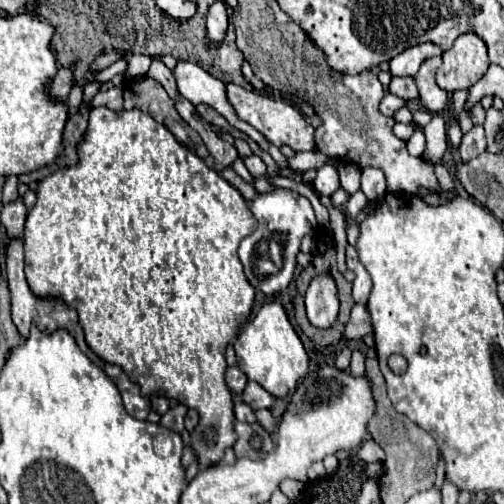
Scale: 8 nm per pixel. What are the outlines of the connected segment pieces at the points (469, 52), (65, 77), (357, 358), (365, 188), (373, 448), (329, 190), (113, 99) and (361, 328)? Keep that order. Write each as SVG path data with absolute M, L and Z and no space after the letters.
M476 33L460 35L452 49L442 55L442 59L444 61L436 73L436 81L448 93L470 89L490 65L486 43Z
M62 67L62 69L56 73L56 77L52 79L52 85L50 85L50 91L48 91L50 99L54 99L54 101L64 101L64 99L68 97L68 93L70 93L72 83L74 83L72 71Z
M358 349L352 351L352 363L350 363L352 375L362 375L362 373L364 373L364 359L366 359L366 357L364 357Z
M368 167L362 169L362 185L360 185L362 193L370 199L370 201L378 201L380 197L386 195L386 181L384 181L384 173L376 167Z
M368 439L368 441L356 451L356 455L358 455L358 459L362 459L362 461L366 461L366 463L382 463L382 461L384 461L384 449L382 449L376 441L372 441L372 439Z
M322 165L318 169L318 175L314 179L314 187L318 193L322 195L332 195L336 189L340 189L340 181L338 181L338 171L332 165Z
M112 87L108 91L98 91L90 103L94 107L106 105L106 107L118 111L118 109L122 109L122 87Z
M354 305L350 321L346 325L346 333L344 339L362 339L364 335L372 333L372 321L370 321L370 313L366 309L366 305Z

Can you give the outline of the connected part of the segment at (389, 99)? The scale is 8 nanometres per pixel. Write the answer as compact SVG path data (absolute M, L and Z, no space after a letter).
M386 93L384 95L384 99L382 99L382 103L380 103L380 111L384 113L384 115L388 115L388 117L392 117L400 107L404 107L406 103L400 99L400 97L396 97L396 95L392 95L392 93Z

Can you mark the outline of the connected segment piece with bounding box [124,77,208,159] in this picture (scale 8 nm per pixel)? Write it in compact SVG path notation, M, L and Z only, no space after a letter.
M144 77L140 81L130 83L124 89L124 109L140 109L142 113L154 117L156 121L164 123L166 129L186 147L190 145L202 159L208 157L208 149L202 143L200 135L178 115L174 101L168 97L164 87L150 79Z

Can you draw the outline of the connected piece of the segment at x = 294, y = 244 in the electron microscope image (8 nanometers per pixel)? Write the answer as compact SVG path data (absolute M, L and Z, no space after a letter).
M272 185L268 193L258 193L250 201L250 211L258 219L258 229L252 235L244 237L238 249L244 273L256 291L262 291L266 295L284 291L294 277L298 265L296 255L300 253L302 237L318 229L314 209L310 201L300 193Z

